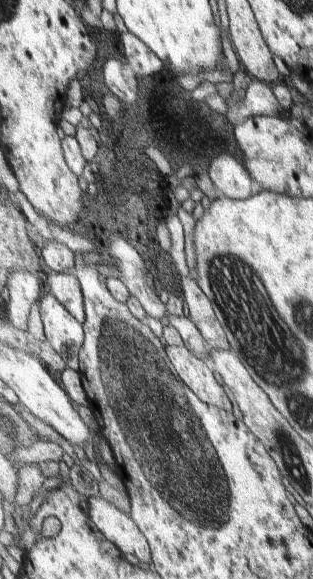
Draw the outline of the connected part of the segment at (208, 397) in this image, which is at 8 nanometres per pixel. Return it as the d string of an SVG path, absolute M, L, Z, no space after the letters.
M171 344L167 346L167 355L181 379L201 401L221 409L235 410L229 390L215 379L215 373L206 360L198 359L187 347Z

